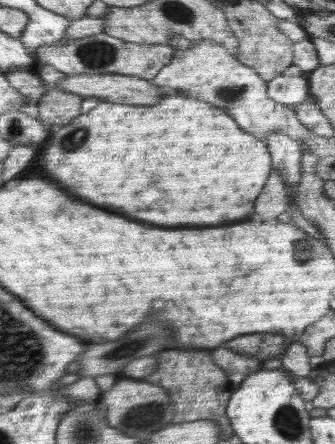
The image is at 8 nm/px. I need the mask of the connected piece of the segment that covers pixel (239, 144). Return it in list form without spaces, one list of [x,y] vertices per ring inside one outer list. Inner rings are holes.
[[[178,90],[166,91],[166,95],[158,100],[158,105],[126,105],[101,99],[97,106],[88,113],[80,114],[65,126],[54,128],[40,148],[44,149],[42,151],[42,163],[44,163],[44,169],[48,173],[46,177],[54,179],[70,195],[78,197],[80,201],[102,205],[102,207],[114,209],[122,215],[128,215],[128,217],[134,217],[134,219],[140,219],[140,221],[148,221],[148,223],[156,223],[156,225],[218,225],[218,223],[224,223],[224,221],[242,219],[254,209],[254,201],[260,195],[260,191],[262,191],[262,187],[264,187],[264,183],[266,183],[266,179],[273,169],[271,155],[264,140],[259,140],[254,134],[243,130],[234,121],[234,118],[226,113],[225,109],[188,97],[184,92]],[[152,205],[154,205],[154,209],[160,207],[160,213],[168,215],[168,217],[174,217],[174,219],[144,219],[142,211],[152,209]]]

